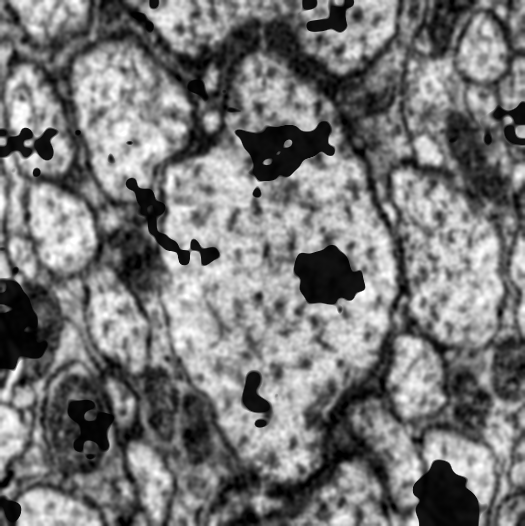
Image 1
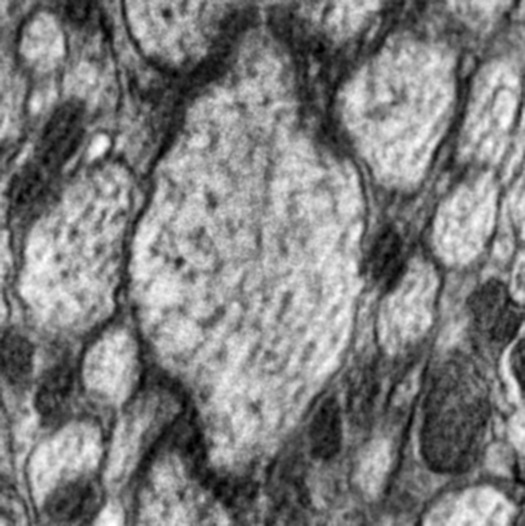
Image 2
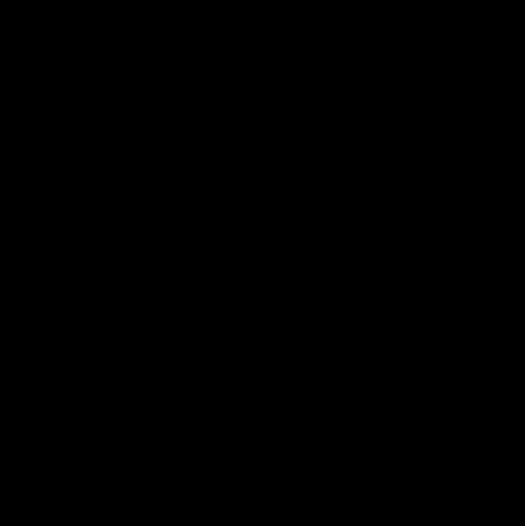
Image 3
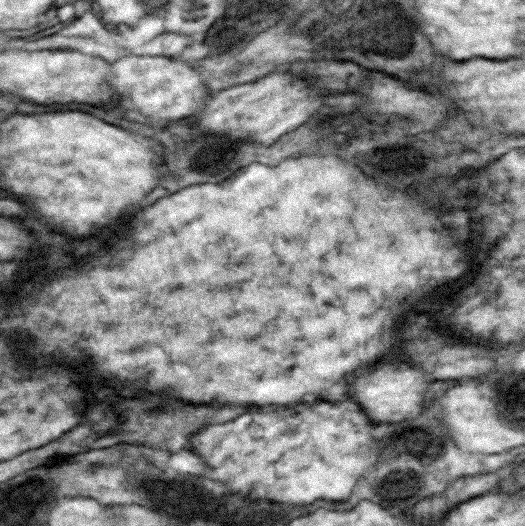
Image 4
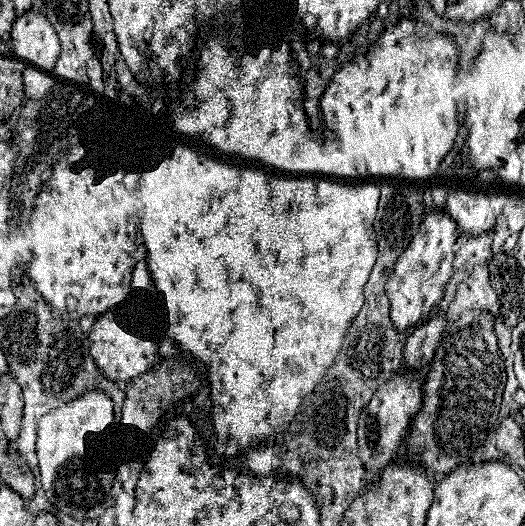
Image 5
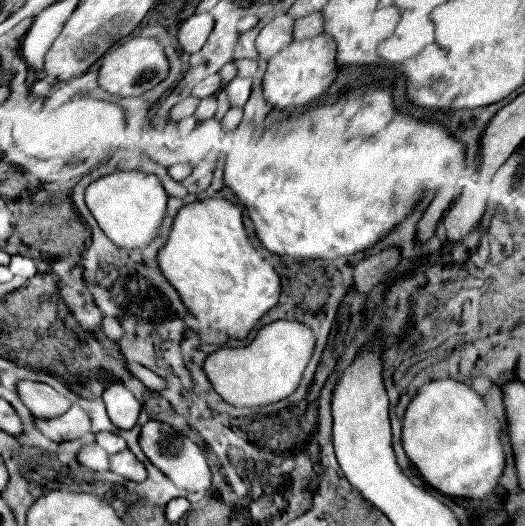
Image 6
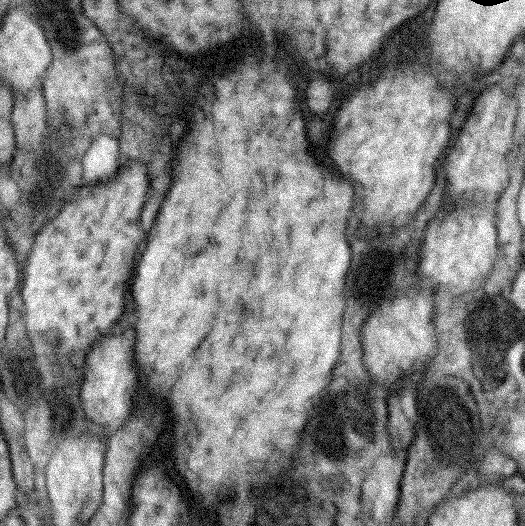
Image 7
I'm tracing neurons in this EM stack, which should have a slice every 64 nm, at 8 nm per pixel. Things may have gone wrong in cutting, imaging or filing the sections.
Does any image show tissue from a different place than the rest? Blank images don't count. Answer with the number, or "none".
6

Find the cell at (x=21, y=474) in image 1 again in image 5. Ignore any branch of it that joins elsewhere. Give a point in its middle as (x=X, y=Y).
(x=510, y=439)

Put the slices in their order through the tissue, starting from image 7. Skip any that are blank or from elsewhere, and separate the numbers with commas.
7, 1, 2, 4, 5

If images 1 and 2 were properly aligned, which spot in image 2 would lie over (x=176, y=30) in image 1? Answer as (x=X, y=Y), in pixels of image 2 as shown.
(x=348, y=30)

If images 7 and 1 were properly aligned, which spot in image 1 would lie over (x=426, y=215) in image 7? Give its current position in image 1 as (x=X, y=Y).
(x=94, y=202)

